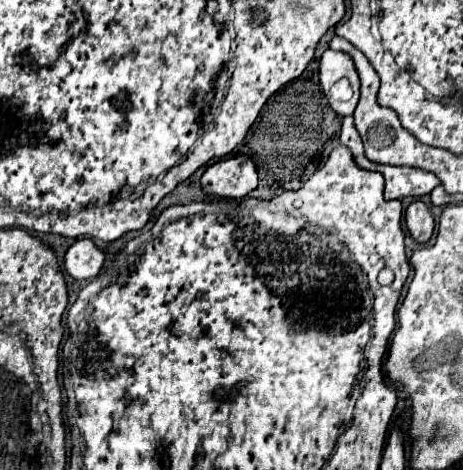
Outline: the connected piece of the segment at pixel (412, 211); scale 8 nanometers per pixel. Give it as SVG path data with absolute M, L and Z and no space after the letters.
M414 200L406 208L406 226L416 242L424 244L430 240L434 232L434 216L430 214L430 208L422 200Z

